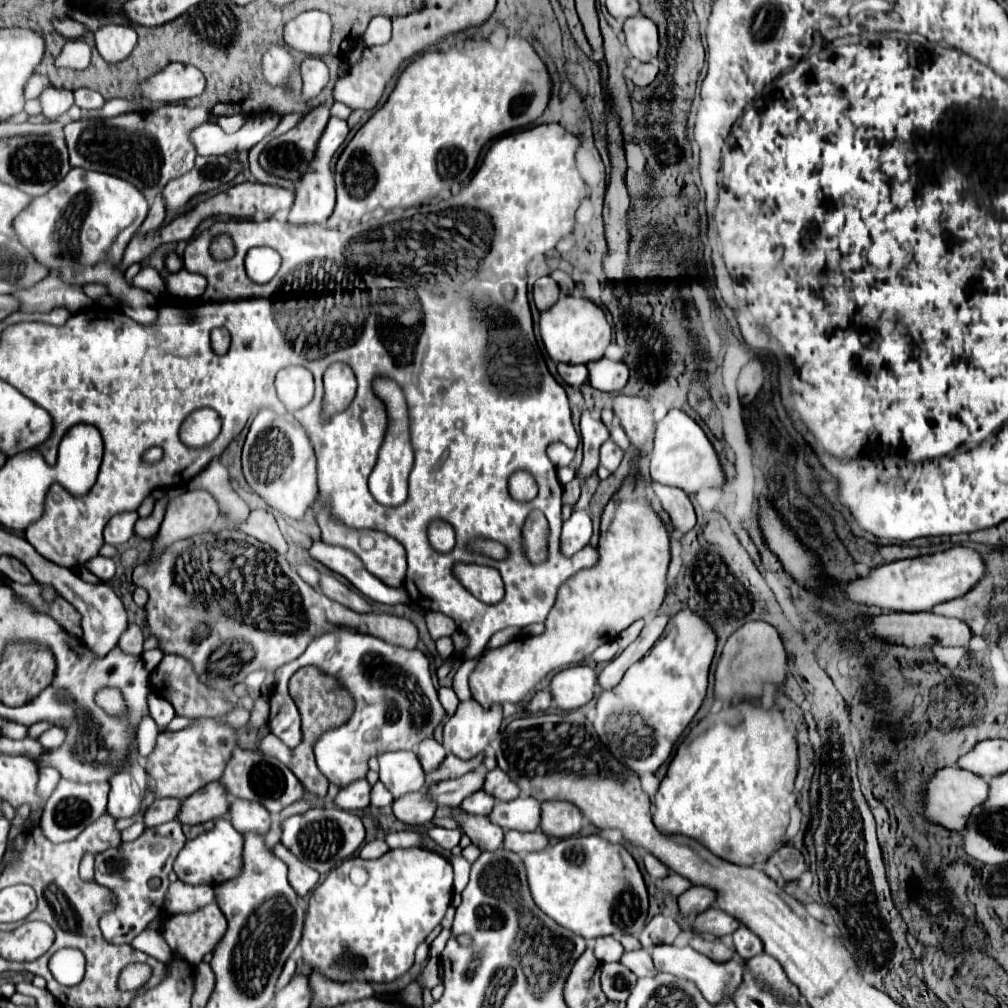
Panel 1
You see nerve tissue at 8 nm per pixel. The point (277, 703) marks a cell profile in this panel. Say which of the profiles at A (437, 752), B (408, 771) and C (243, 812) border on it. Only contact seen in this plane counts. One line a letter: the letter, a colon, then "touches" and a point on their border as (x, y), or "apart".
A: touches (421, 740)
B: touches (394, 751)
C: apart

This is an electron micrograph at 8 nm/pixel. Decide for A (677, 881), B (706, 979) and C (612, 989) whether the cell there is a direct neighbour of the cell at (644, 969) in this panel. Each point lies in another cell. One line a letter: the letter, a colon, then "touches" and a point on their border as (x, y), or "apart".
A: apart
B: touches (654, 963)
C: touches (629, 969)

